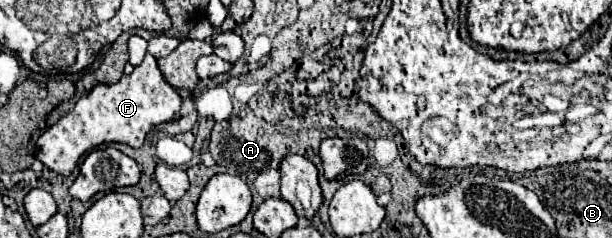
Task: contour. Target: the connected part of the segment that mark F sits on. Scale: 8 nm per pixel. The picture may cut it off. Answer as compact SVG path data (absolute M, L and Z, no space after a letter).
M147 54L145 60L115 84L95 84L87 96L81 96L75 108L53 124L37 142L37 158L53 172L69 176L77 160L103 142L123 142L141 148L145 134L163 122L171 122L181 110L181 96L157 68L157 60Z

